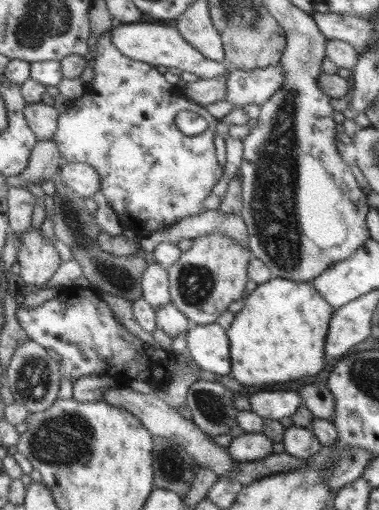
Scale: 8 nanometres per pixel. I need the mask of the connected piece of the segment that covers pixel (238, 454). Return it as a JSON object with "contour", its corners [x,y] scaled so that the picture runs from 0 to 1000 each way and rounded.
{"contour":[[[646,849],[615,861],[599,875],[599,888],[628,908],[699,902],[720,890],[720,871],[699,851]]]}

